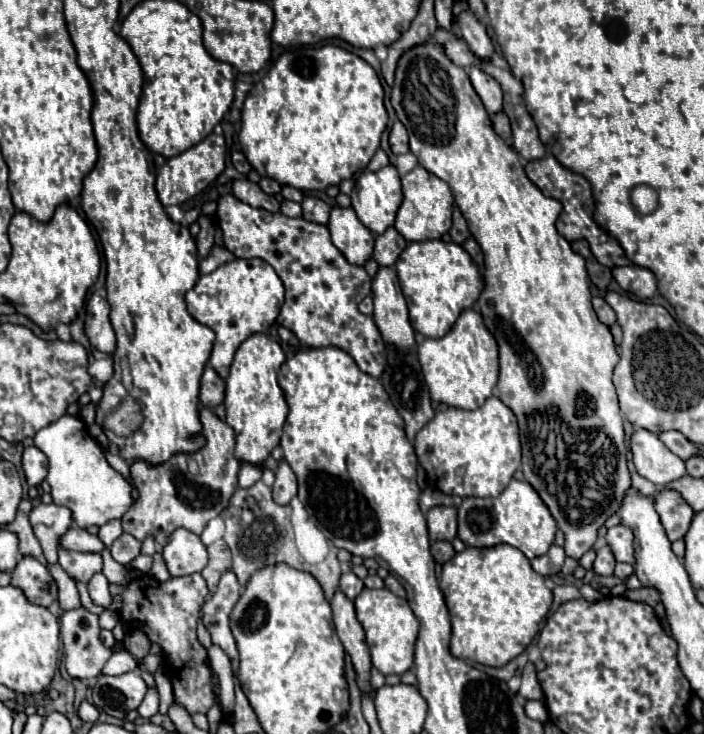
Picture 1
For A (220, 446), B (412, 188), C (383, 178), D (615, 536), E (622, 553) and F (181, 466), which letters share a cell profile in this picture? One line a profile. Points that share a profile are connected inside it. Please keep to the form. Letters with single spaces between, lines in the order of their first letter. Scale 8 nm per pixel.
A F
B
C
D E

